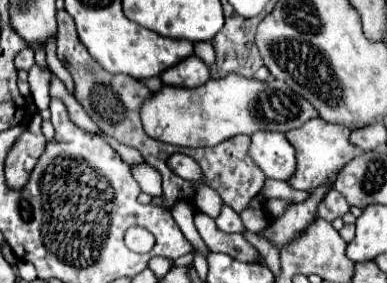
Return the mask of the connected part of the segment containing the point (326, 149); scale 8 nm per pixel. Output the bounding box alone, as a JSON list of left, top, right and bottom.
[286,119,360,191]

